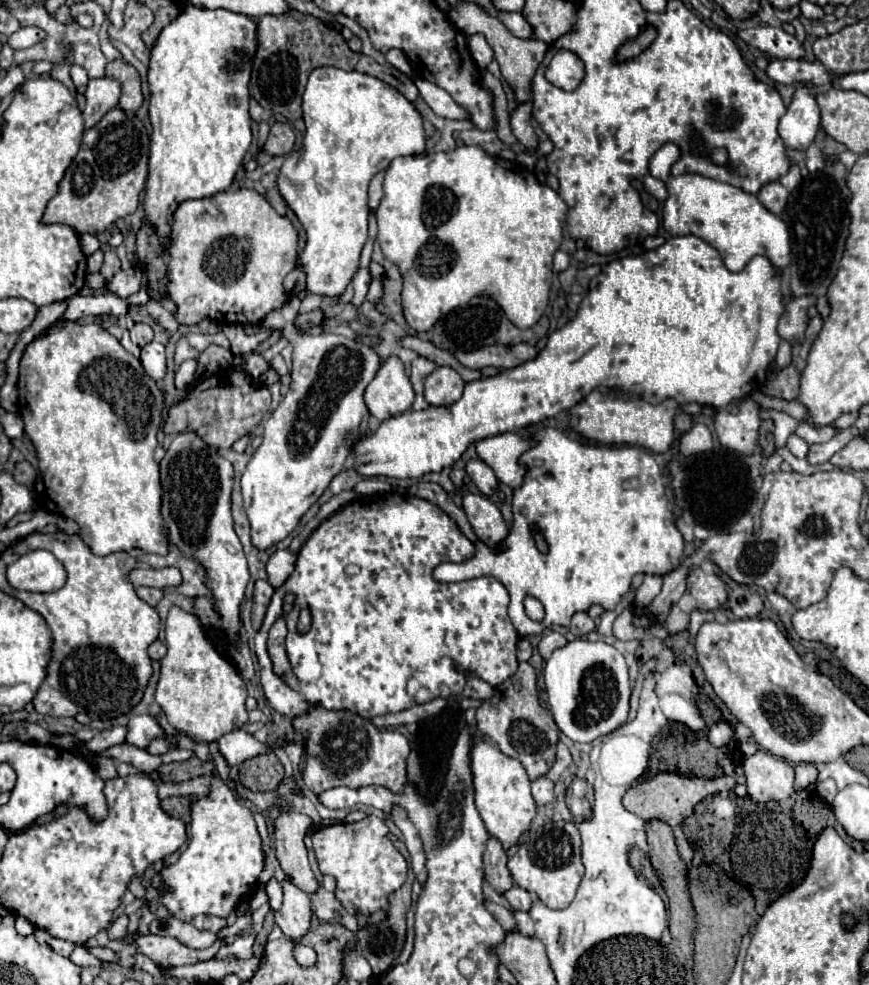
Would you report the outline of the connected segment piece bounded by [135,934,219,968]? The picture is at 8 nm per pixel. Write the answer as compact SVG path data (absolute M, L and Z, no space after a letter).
M145 936L135 940L135 946L141 954L149 956L157 966L161 968L175 968L175 966L185 966L185 964L195 964L201 960L209 960L217 954L219 950L219 940L203 950L189 948L181 944L177 938L167 938L167 936Z

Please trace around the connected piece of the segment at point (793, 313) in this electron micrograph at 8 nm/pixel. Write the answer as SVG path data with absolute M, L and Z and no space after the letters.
M797 296L791 298L791 302L787 304L787 312L781 316L779 322L779 336L791 344L801 344L805 338L805 330L809 324L809 316L807 310L809 306L813 306L817 302L815 296Z

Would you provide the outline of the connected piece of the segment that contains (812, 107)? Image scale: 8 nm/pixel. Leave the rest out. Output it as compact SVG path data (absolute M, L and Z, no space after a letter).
M799 88L779 122L779 136L789 150L807 150L819 130L819 106L809 88Z

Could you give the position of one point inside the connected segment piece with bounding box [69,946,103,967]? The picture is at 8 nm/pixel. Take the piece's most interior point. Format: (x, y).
(81, 957)

